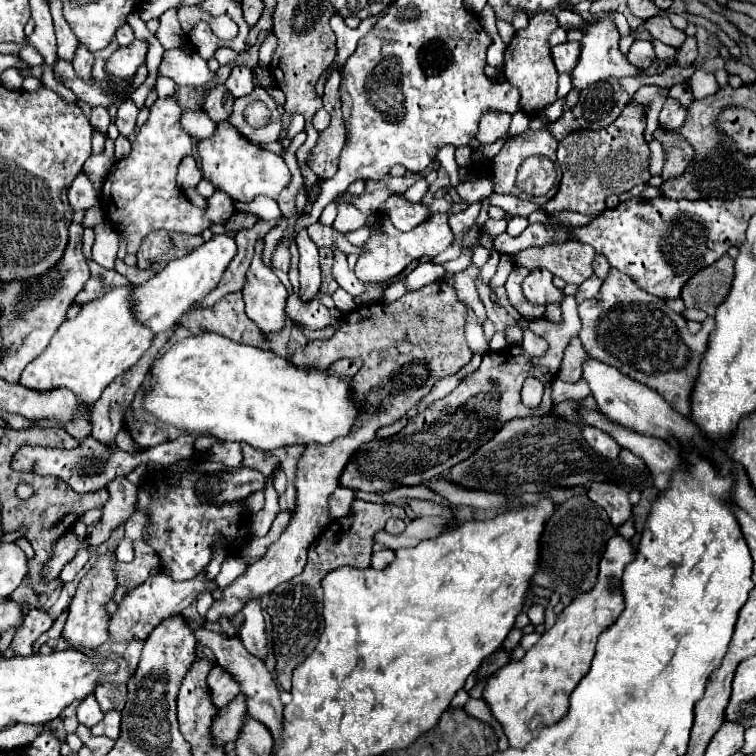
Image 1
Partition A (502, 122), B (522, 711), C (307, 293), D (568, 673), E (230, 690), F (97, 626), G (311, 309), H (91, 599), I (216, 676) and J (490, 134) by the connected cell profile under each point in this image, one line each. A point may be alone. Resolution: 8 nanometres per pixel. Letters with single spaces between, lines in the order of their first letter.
A J
B D
C
E I
F H
G

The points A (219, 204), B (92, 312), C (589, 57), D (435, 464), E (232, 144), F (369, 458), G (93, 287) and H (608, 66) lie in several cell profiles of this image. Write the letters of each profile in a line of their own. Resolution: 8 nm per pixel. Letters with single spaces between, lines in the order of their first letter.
A
B
C H
D F
E
G

